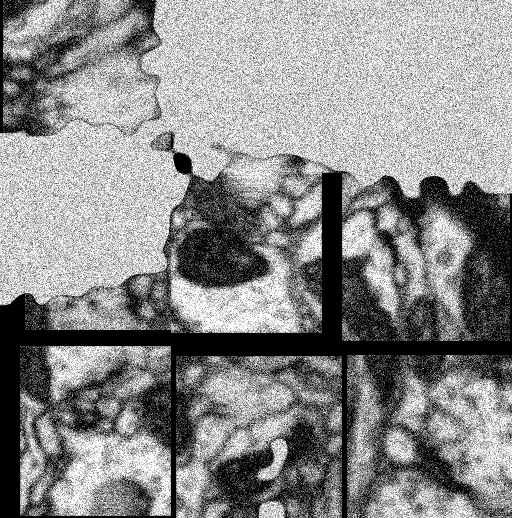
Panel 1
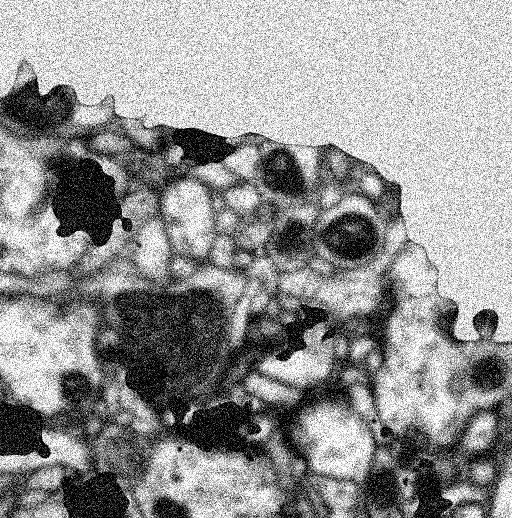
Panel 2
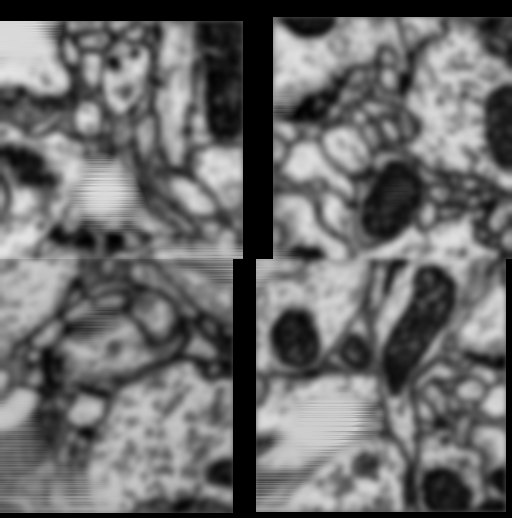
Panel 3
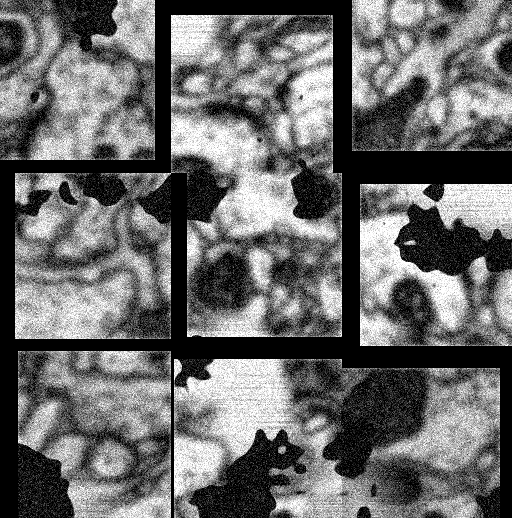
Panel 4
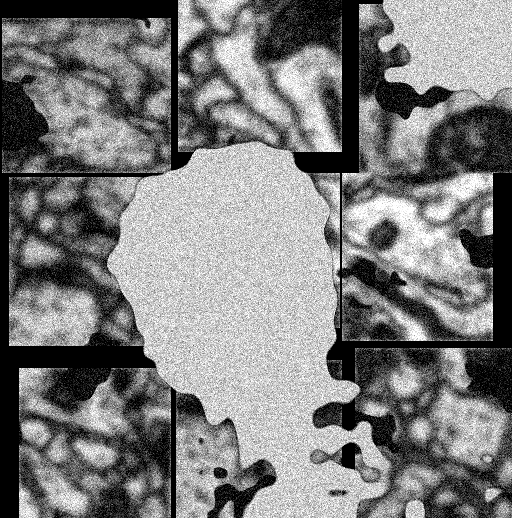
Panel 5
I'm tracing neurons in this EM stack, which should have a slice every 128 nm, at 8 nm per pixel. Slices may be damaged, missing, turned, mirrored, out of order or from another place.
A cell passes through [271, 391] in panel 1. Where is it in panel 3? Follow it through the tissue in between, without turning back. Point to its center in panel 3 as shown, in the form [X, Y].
[469, 389]

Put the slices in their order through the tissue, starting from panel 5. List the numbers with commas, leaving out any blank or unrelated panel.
5, 2, 4, 3, 1

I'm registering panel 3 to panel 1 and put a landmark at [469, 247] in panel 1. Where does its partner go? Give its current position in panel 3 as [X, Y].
[323, 299]

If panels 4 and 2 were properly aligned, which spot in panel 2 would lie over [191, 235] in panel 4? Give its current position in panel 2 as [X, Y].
[356, 421]

